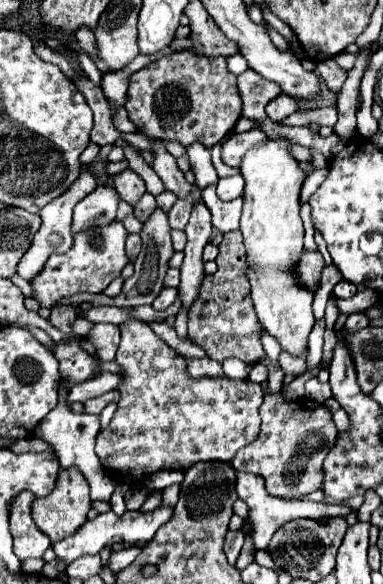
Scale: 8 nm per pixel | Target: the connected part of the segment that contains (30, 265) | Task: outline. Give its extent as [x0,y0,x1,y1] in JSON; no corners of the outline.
[16,165,98,281]

